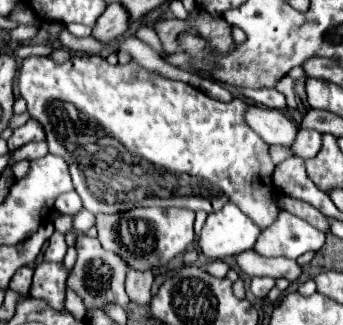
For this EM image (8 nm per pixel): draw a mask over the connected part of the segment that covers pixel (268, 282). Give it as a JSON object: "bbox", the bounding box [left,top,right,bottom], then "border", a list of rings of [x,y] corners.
{"bbox":[250,278,274,298],"border":[[[252,278],[250,282],[250,290],[256,298],[264,298],[274,286],[274,278]]]}

